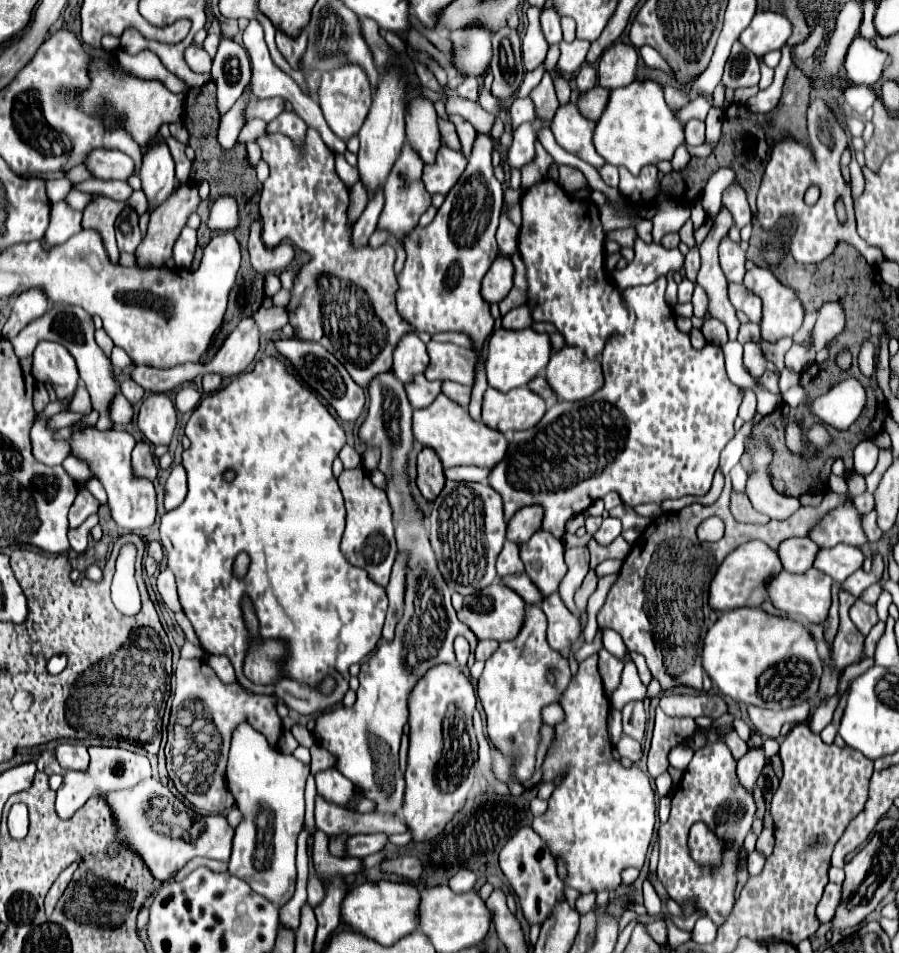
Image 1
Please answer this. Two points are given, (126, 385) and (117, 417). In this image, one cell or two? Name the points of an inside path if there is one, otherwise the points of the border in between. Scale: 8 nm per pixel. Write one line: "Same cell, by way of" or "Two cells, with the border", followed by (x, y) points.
Two cells, with the border (120, 391), (132, 405)

